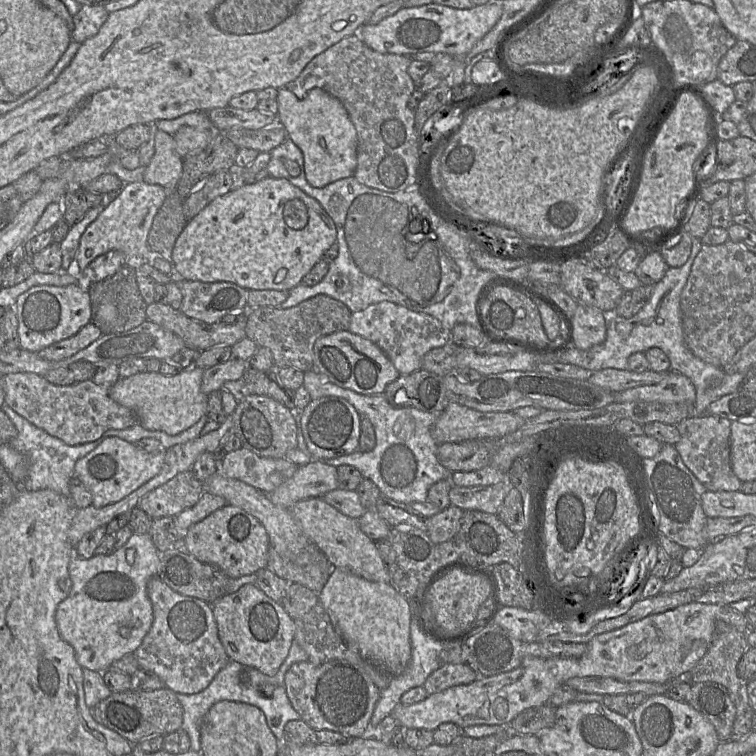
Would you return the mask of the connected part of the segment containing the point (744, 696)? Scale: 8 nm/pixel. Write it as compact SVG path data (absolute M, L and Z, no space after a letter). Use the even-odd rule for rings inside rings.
M717 621L714 639L707 653L689 672L692 683L716 682L724 686L736 707L736 717L732 730L732 740L741 740L752 731L752 716L754 711L747 693L747 682L738 675L738 663L749 648L747 633L738 631L724 621Z

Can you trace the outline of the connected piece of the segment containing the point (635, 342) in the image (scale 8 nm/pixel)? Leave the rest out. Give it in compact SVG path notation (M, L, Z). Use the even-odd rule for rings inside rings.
M692 237L691 253L681 267L669 267L664 277L652 289L649 302L633 317L618 315L611 322L606 322L606 339L588 350L579 350L572 346L558 353L558 362L573 364L590 371L613 368L627 370L629 357L636 352L646 352L650 348L662 349L670 360L670 371L688 377L696 388L694 414L701 416L708 413L709 405L727 394L737 391L745 378L745 373L727 374L723 368L716 367L696 357L687 347L682 327L680 297L687 283L692 264L699 253L702 242Z

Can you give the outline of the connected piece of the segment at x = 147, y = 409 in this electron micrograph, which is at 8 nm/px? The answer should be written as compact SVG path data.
M197 366L184 369L176 375L144 371L127 378L119 378L109 388L109 396L116 403L131 410L138 424L146 430L178 435L207 414L208 397L201 390L203 373L204 369Z

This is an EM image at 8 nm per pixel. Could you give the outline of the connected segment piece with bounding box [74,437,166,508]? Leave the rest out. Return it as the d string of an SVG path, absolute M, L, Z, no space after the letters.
M106 438L93 451L76 462L74 476L90 490L93 496L92 506L101 508L124 499L156 476L162 469L165 452L165 449L146 452L120 438Z

